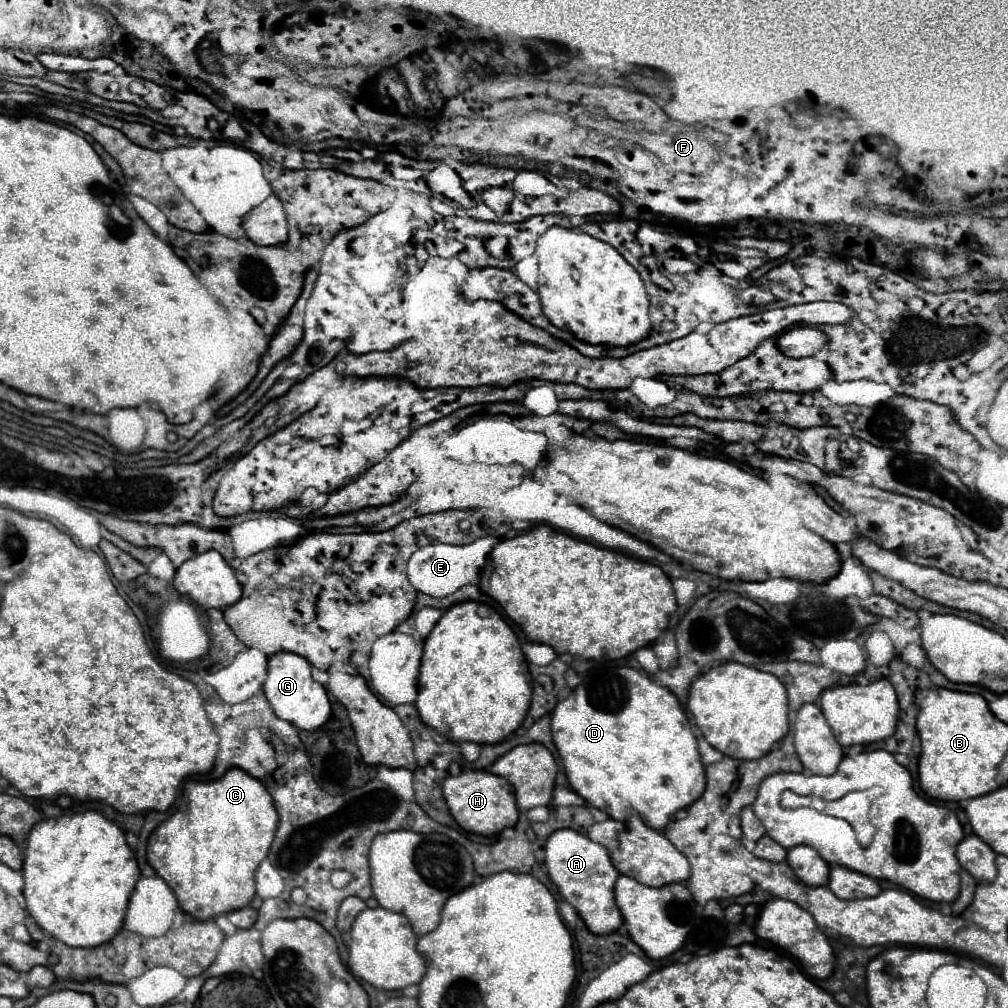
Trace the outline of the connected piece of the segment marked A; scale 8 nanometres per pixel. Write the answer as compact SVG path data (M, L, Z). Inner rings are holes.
M557 829L545 843L545 865L559 893L571 903L595 935L607 935L623 925L621 911L615 905L613 887L619 871L609 859L609 851L573 829Z

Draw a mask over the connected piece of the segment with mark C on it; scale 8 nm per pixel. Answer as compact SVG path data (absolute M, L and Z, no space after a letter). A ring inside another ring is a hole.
M231 767L219 781L185 781L181 805L159 825L148 841L147 859L159 877L165 877L177 893L179 907L193 919L215 919L233 909L247 907L255 895L255 869L267 857L279 827L273 797L265 785L239 767Z

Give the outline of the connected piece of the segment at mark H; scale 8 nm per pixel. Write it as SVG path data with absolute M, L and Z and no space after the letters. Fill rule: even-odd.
M463 771L461 775L445 777L443 795L453 819L469 833L477 835L499 835L503 829L513 827L519 819L519 809L515 805L515 793L505 777L493 775L489 771Z

